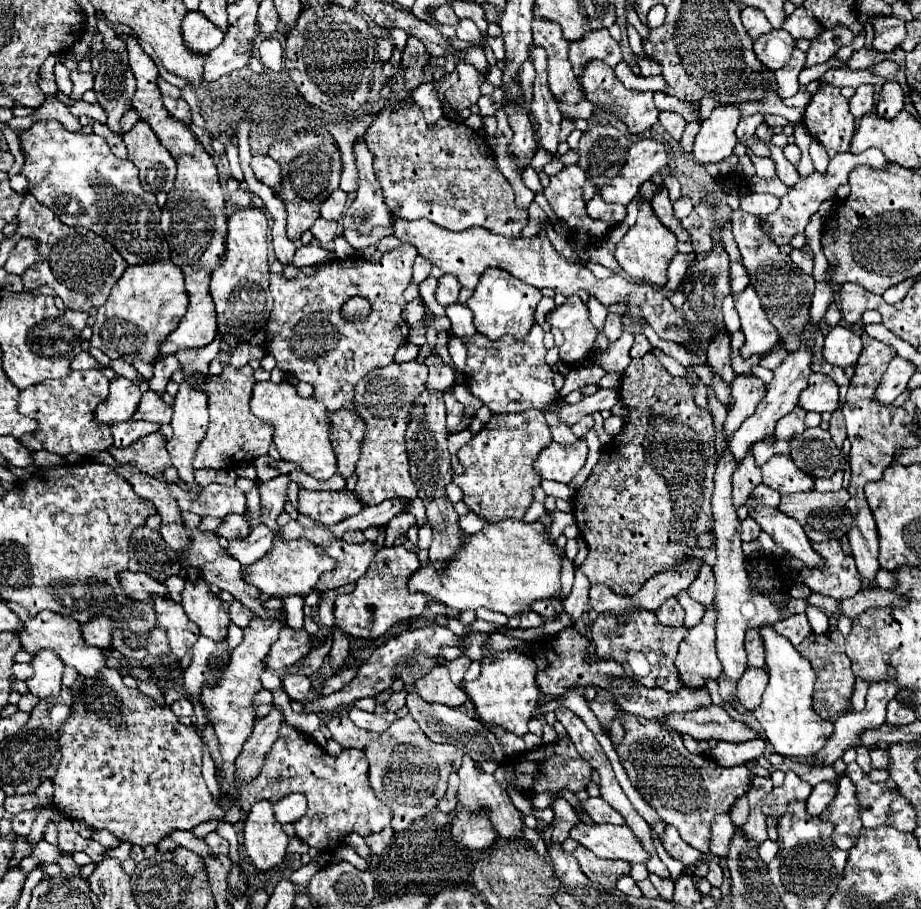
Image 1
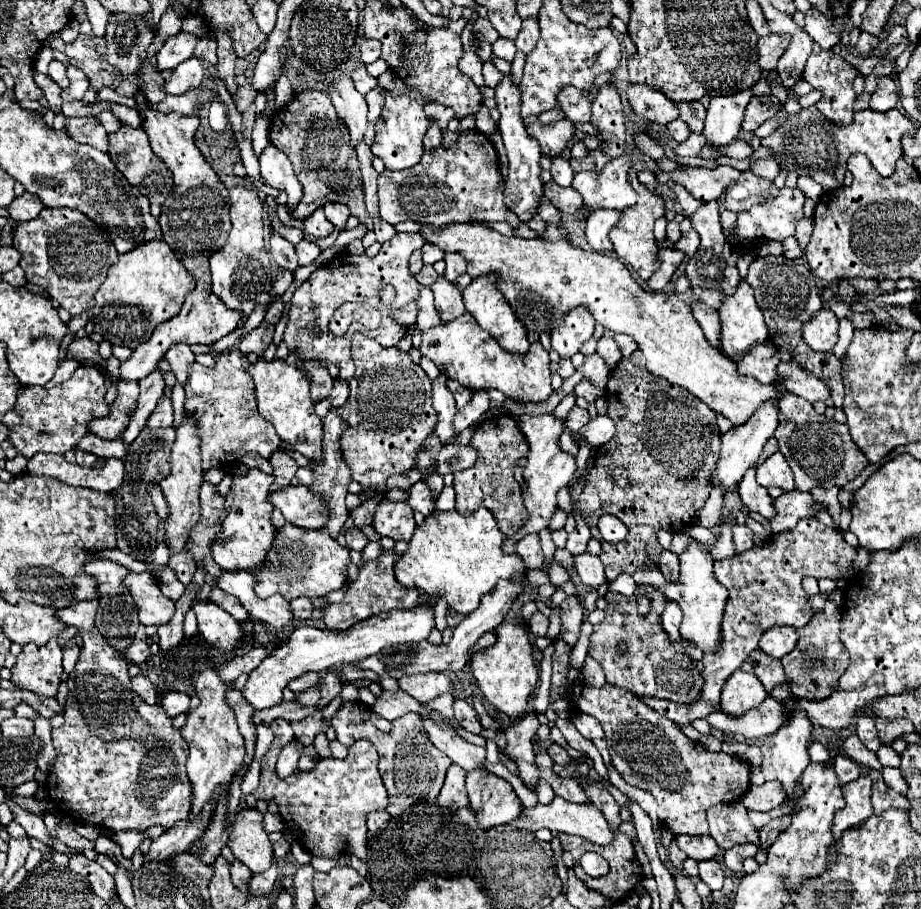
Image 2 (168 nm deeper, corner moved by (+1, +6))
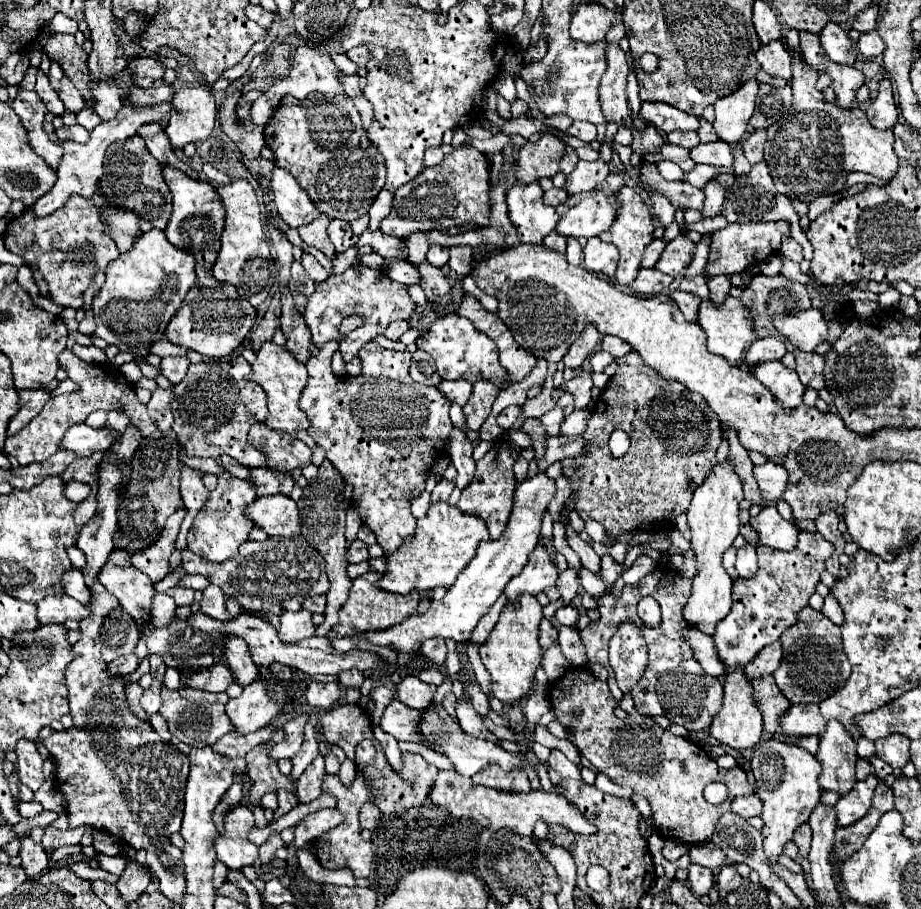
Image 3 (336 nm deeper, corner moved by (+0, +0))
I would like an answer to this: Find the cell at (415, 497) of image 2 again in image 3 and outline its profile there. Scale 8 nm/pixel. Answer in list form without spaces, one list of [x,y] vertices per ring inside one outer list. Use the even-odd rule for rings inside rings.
[[[441,479],[441,481],[435,485],[435,489],[431,491],[431,503],[447,501],[447,497],[449,497],[451,491],[453,491],[453,487],[455,487],[453,481],[445,481],[445,479]]]

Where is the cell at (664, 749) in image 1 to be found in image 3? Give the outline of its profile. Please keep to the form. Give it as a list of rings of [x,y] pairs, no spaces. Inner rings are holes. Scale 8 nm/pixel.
[[[569,669],[551,685],[551,707],[559,711],[557,721],[571,731],[571,741],[575,737],[575,745],[583,757],[615,785],[629,787],[649,801],[655,815],[655,829],[665,839],[679,839],[689,845],[709,841],[717,819],[731,811],[733,799],[753,793],[741,767],[721,769],[701,745],[671,735],[651,717],[637,713],[635,707],[627,711],[627,719],[613,717],[613,707],[619,707],[619,701],[587,669]],[[711,781],[721,781],[729,787],[729,799],[725,803],[709,805],[705,801],[703,789]]]

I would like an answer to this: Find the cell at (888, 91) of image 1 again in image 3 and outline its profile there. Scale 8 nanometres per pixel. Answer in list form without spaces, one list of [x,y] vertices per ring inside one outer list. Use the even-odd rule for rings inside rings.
[[[883,79],[879,83],[879,95],[867,107],[867,117],[869,117],[869,123],[877,129],[889,129],[897,123],[899,113],[897,113],[897,105],[893,99],[893,89],[891,89],[889,79]]]

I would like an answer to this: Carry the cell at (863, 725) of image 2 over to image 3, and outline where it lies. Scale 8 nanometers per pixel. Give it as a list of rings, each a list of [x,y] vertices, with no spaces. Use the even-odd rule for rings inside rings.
[[[861,737],[861,739],[857,741],[857,753],[859,753],[861,759],[869,759],[869,757],[873,757],[873,755],[875,755],[875,745],[873,745],[873,741]]]

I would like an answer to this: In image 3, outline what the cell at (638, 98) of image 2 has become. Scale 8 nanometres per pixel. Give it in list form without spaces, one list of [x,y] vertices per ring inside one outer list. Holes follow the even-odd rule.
[[[641,103],[639,115],[653,127],[657,127],[663,133],[671,131],[695,131],[699,127],[699,121],[695,115],[687,115],[685,111],[679,111],[667,103]]]

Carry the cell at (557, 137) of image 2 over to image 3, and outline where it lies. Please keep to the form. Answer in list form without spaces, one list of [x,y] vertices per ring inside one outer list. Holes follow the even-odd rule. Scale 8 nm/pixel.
[[[541,135],[537,143],[525,143],[517,157],[515,177],[521,183],[531,179],[553,177],[559,171],[559,161],[565,155],[565,143],[553,135]]]

